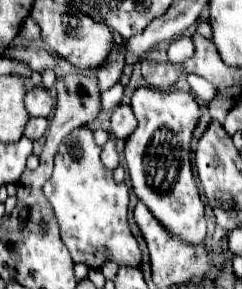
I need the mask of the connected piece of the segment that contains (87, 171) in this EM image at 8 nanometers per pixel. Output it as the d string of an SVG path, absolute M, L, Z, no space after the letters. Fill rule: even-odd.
M77 127L71 131L71 137L61 143L57 155L55 155L55 169L51 179L43 185L43 193L47 201L51 203L51 209L55 213L55 219L61 227L61 239L65 247L71 253L71 259L75 263L85 263L91 269L99 269L105 261L113 259L117 265L139 265L141 263L141 251L137 247L137 241L129 229L127 223L127 205L129 205L129 189L125 183L117 185L113 181L113 171L107 171L99 159L101 147L93 141L93 131L87 127Z

